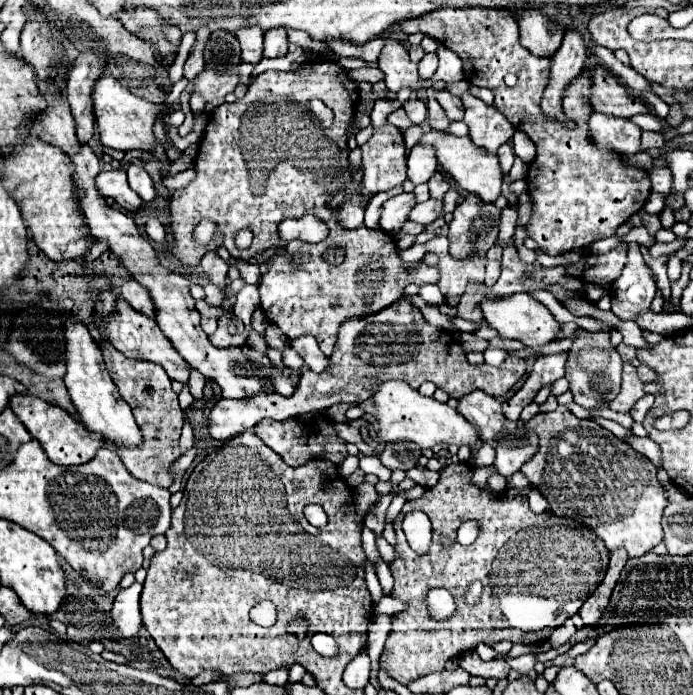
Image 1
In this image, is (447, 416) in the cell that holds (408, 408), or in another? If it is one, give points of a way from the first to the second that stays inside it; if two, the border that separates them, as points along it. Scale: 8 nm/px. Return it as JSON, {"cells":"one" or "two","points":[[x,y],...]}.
{"cells":"one","points":[[427,410]]}

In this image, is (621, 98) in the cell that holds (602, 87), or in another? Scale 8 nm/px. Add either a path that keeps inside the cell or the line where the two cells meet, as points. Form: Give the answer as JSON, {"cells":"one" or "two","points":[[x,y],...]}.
{"cells":"one","points":[[608,100]]}

